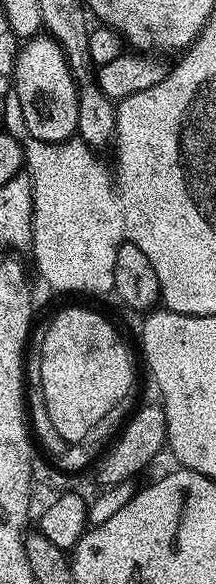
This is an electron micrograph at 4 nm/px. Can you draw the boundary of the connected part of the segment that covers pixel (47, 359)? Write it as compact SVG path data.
M65 309L53 317L50 325L44 326L45 338L41 344L41 390L59 435L68 443L81 443L93 428L129 393L133 385L133 361L129 349L117 329L101 313L93 309Z

